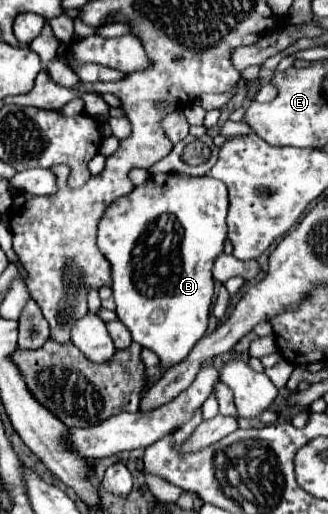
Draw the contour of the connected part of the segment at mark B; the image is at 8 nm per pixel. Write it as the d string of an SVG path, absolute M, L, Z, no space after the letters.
M160 173L148 177L130 195L114 201L98 225L98 247L112 265L116 313L132 333L132 339L158 355L158 367L164 371L182 363L208 329L214 297L212 265L228 239L226 213L228 191L222 181L210 177L180 179L178 173Z

